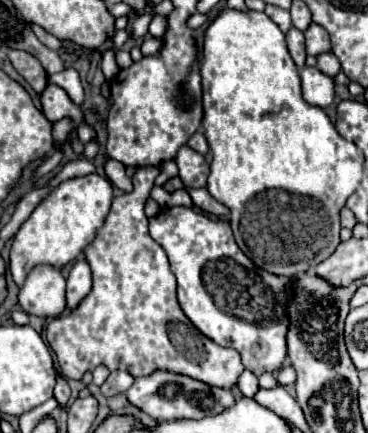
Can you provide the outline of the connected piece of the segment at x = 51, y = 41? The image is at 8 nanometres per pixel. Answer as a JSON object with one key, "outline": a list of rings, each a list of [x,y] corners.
{"outline":[[[30,24],[30,28],[32,28],[32,32],[38,36],[38,40],[40,40],[44,46],[48,46],[48,48],[52,48],[52,50],[58,50],[58,48],[60,48],[60,40],[58,40],[56,36],[48,34],[44,28],[40,28],[40,26],[36,26],[36,24]]]}

